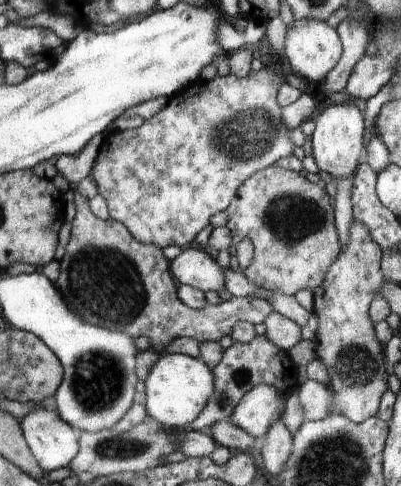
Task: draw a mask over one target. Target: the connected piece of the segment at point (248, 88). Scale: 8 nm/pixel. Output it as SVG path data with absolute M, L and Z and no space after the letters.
M275 17L267 23L266 35L275 56L271 69L251 71L246 77L217 75L212 80L198 79L169 98L165 107L136 129L108 133L93 162L90 177L104 197L112 220L121 221L143 244L158 246L194 244L194 239L210 223L210 217L228 209L246 179L293 153L290 131L282 122L277 102L279 85L290 69L283 55L287 26Z

